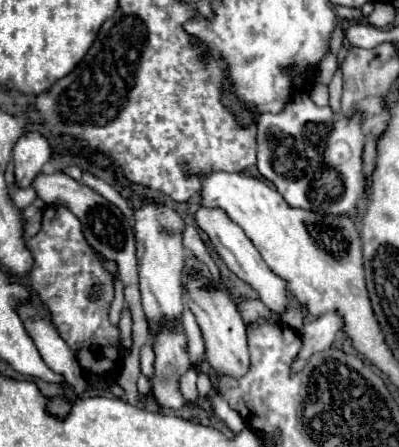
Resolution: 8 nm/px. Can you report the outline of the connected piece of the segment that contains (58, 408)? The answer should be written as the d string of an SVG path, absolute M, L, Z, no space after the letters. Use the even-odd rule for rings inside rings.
M55 397L51 403L49 403L49 411L51 413L55 413L55 415L59 415L59 417L63 417L63 415L67 415L67 411L69 411L69 397Z

